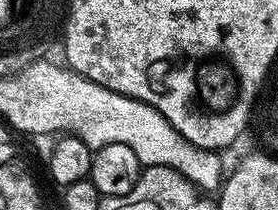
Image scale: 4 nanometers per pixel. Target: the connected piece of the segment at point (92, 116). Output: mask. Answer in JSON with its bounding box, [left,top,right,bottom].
[67,79,225,193]

